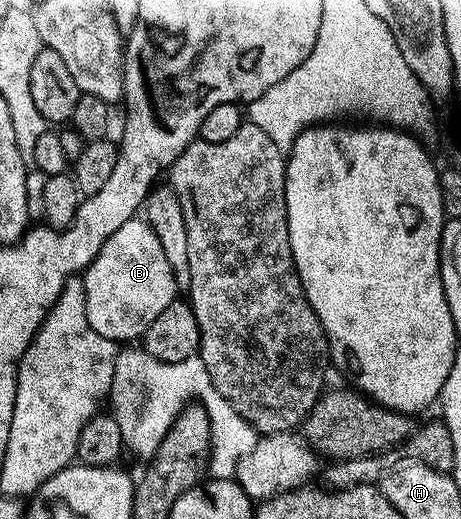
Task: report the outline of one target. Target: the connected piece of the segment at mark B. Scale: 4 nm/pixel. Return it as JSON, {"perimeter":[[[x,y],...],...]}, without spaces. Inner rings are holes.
{"perimeter":[[[143,218],[126,221],[102,245],[94,261],[82,273],[86,293],[86,321],[102,337],[124,345],[127,339],[139,340],[144,330],[178,297],[176,274],[166,261],[166,249]]]}

